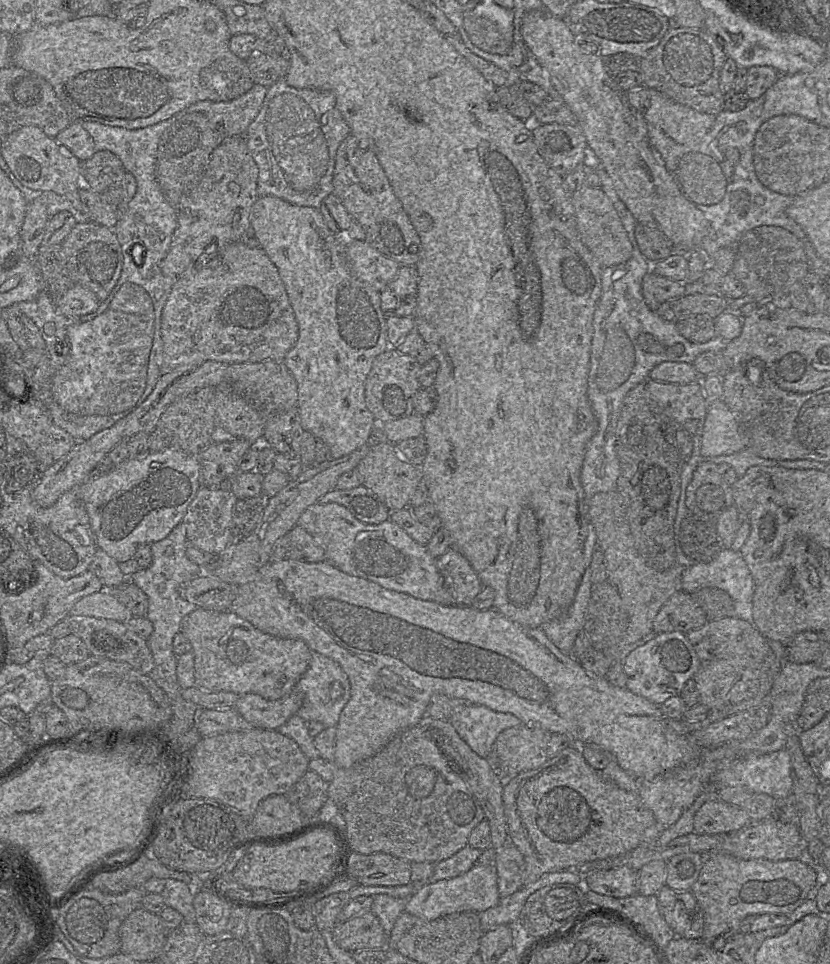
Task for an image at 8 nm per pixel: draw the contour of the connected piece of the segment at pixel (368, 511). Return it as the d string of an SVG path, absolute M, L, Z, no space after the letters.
M361 485L349 490L333 490L319 500L321 504L337 503L347 508L359 521L378 525L390 518L391 511L369 488Z

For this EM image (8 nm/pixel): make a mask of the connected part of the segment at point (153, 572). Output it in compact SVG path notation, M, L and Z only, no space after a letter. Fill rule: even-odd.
M182 522L166 538L150 544L150 547L152 563L149 567L139 569L137 561L132 558L119 563L119 569L148 597L146 618L153 624L153 632L147 638L147 643L154 659L154 667L148 675L165 692L169 700L177 699L181 698L181 687L176 675L178 657L173 651L173 639L181 631L182 619L198 608L183 598L183 588L195 578L212 576L212 574L205 573L202 566L195 564L187 557L187 539ZM167 548L173 548L171 555L166 554Z

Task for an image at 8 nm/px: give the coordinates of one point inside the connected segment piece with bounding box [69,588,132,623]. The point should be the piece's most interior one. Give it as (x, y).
(102, 604)

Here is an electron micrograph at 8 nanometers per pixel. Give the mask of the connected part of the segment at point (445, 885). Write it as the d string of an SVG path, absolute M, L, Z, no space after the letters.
M494 864L475 865L468 872L450 879L427 883L419 888L406 902L404 911L427 920L437 919L454 913L484 912L500 902Z

